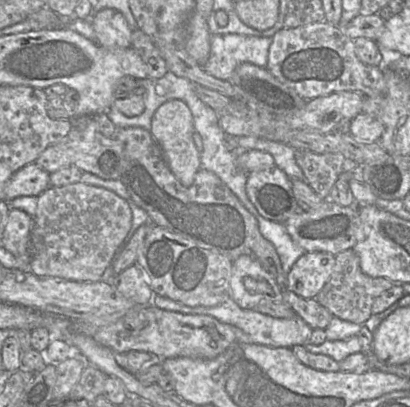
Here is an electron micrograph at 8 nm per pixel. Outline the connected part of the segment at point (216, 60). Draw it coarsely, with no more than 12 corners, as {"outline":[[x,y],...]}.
{"outline":[[216,34],[202,66],[230,81],[244,62],[266,68],[271,37]]}

